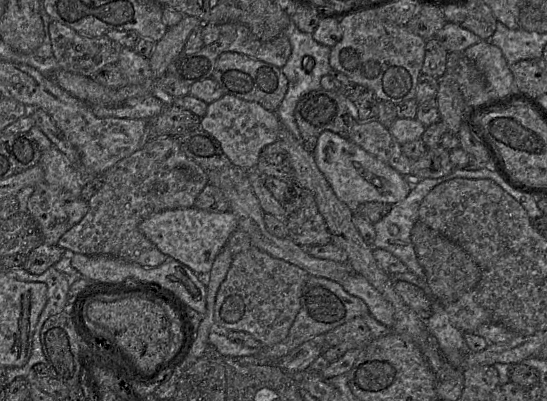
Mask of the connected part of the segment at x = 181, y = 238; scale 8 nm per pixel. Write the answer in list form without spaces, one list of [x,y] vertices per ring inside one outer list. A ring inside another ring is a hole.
[[[193,206],[151,214],[138,228],[163,254],[186,265],[199,276],[206,277],[230,235],[238,229],[238,223],[231,211],[215,213]]]

